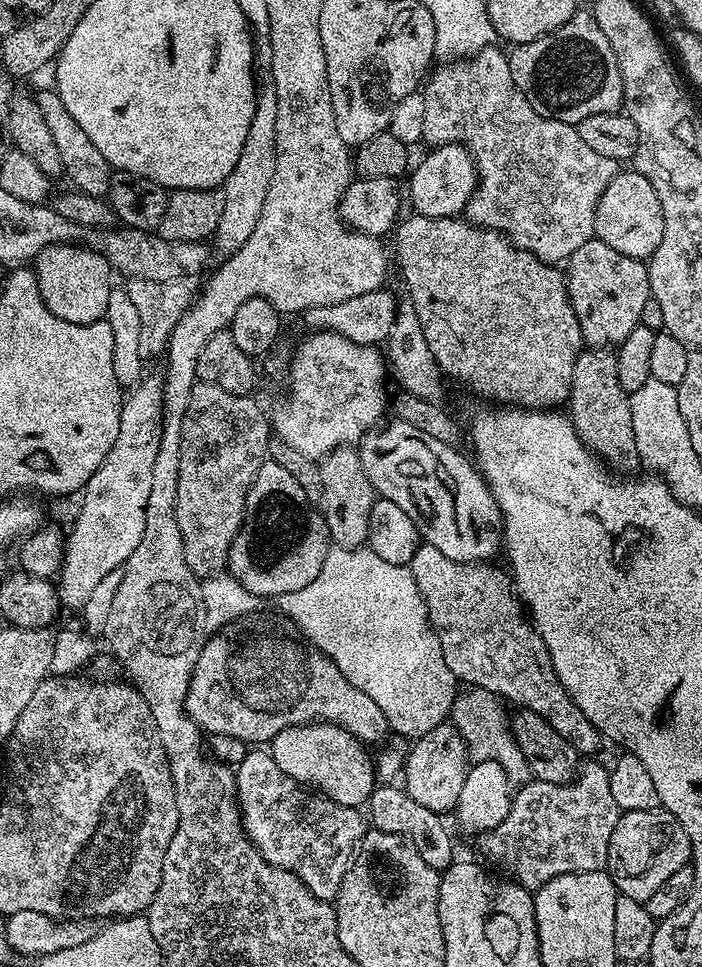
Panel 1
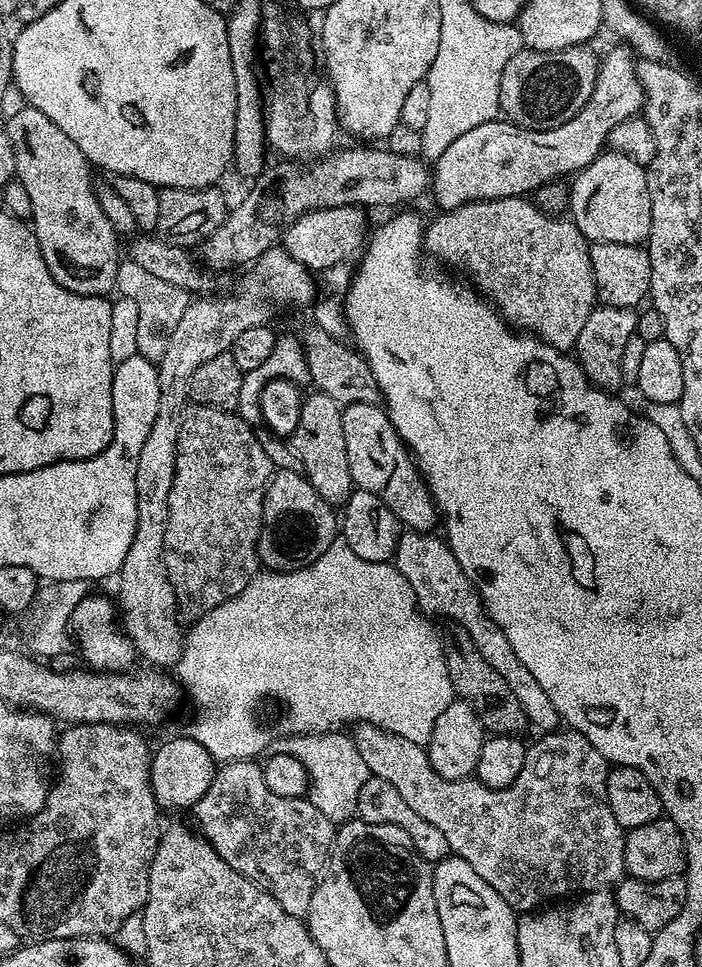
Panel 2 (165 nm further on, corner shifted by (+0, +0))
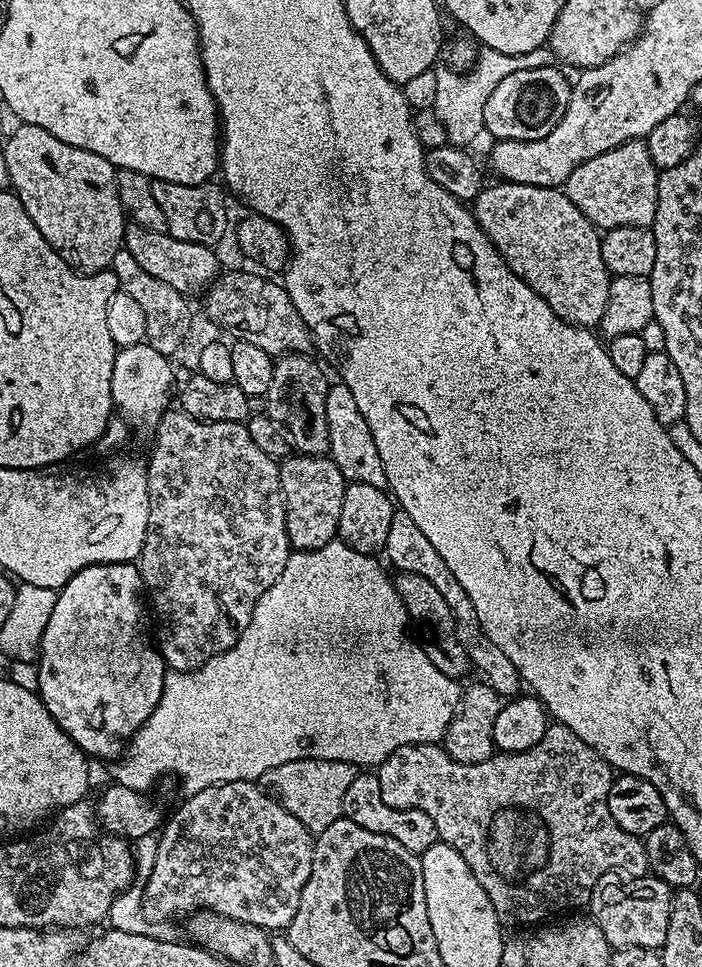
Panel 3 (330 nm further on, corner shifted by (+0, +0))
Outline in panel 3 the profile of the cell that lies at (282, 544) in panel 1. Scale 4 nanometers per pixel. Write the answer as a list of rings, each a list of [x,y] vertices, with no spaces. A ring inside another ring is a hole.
[[[299,454],[287,455],[279,461],[279,466],[289,545],[297,552],[309,552],[337,539],[346,487],[342,470],[328,456]]]

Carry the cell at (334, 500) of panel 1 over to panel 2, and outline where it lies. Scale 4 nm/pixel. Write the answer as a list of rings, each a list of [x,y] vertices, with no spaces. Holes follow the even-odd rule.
[[[312,390],[303,397],[301,417],[297,429],[291,434],[290,445],[302,462],[301,472],[330,505],[342,506],[354,491],[350,478],[350,462],[346,462],[346,438],[342,435],[342,408],[326,393]]]

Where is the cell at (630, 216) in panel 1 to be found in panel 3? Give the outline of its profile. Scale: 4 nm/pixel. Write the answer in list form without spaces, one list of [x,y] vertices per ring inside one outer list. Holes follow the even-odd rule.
[[[643,139],[627,140],[606,154],[598,154],[598,158],[590,158],[590,162],[582,162],[562,185],[562,191],[597,230],[651,229],[658,210],[658,170]]]

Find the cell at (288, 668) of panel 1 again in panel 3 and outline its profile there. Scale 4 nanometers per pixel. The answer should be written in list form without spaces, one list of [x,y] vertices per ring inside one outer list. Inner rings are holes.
[[[549,723],[542,742],[538,742],[538,746],[530,746],[530,750],[493,754],[486,762],[474,762],[473,764],[454,762],[454,758],[450,758],[450,754],[439,743],[407,744],[394,750],[394,754],[390,754],[384,759],[375,769],[374,774],[378,778],[378,786],[382,790],[382,802],[386,802],[386,806],[422,810],[422,814],[434,818],[434,826],[438,830],[440,840],[449,844],[454,850],[458,850],[458,854],[462,854],[462,858],[466,858],[466,866],[470,866],[470,870],[474,870],[474,878],[478,878],[478,882],[482,882],[482,890],[486,890],[494,910],[501,918],[508,919],[509,916],[510,919],[518,920],[524,923],[521,925],[526,926],[529,925],[526,924],[528,922],[547,919],[546,916],[551,912],[576,908],[582,904],[587,905],[591,901],[594,886],[598,882],[598,878],[602,878],[602,874],[615,872],[626,876],[649,875],[648,855],[643,839],[622,830],[622,826],[618,826],[618,822],[614,822],[614,817],[610,814],[608,795],[614,779],[613,769],[593,748],[586,746],[586,742],[582,742],[582,738],[578,738],[578,734],[574,734],[574,730],[570,730],[562,723]]]

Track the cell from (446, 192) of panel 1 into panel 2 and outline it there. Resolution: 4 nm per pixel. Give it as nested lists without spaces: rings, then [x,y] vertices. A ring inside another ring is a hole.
[[[627,46],[619,47],[602,56],[594,94],[590,94],[590,102],[570,122],[562,122],[562,126],[550,130],[530,130],[507,118],[497,118],[455,139],[430,168],[430,196],[441,204],[439,207],[447,210],[479,200],[527,197],[539,193],[545,184],[581,172],[597,160],[605,151],[610,130],[644,107],[644,91],[636,77],[634,53]]]

